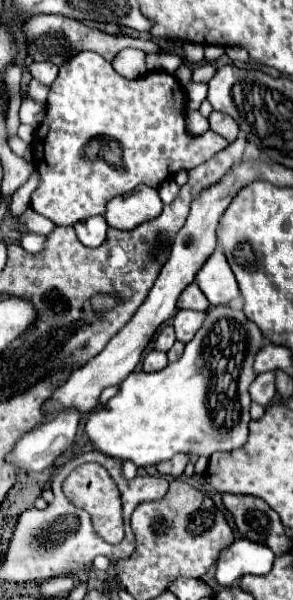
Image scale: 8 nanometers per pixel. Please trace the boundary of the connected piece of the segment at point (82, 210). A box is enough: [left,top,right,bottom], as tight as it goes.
[31,52,229,226]

